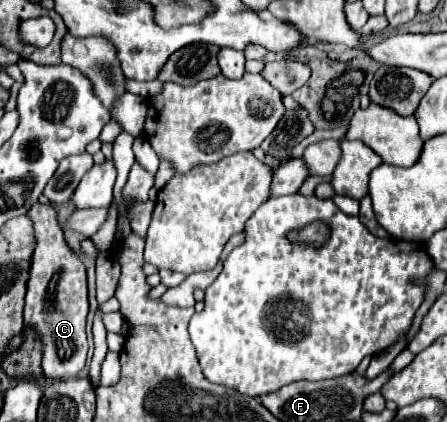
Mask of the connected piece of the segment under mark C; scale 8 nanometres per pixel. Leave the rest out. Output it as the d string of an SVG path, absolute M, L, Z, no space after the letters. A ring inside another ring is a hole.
M35 203L27 213L35 225L37 247L31 261L31 275L25 297L25 329L33 329L43 343L41 369L45 377L75 377L87 359L85 317L89 311L87 301L87 269L79 255L67 245L59 217L51 203Z

